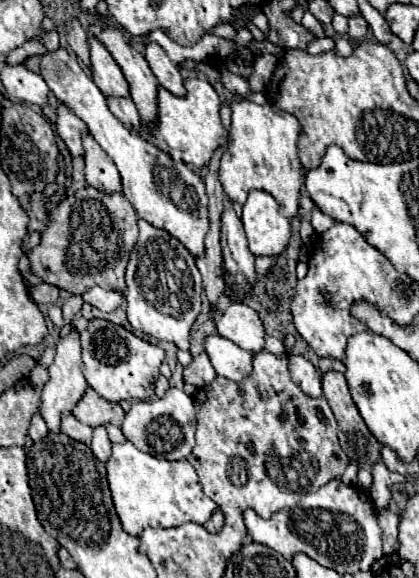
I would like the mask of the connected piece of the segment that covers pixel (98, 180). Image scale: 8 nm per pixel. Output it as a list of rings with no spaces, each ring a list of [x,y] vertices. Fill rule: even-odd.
[[[90,132],[82,136],[84,140],[84,160],[86,160],[86,180],[90,186],[94,186],[100,192],[120,192],[120,174],[114,166],[114,162],[104,154],[100,144],[94,140]]]

